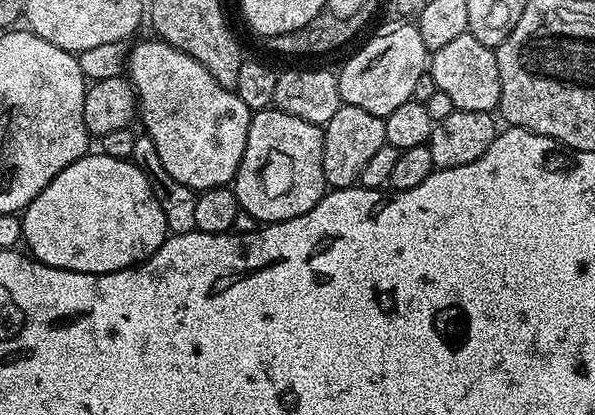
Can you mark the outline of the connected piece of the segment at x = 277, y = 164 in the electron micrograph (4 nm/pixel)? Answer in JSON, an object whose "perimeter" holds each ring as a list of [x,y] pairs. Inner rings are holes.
{"perimeter":[[[274,106],[254,113],[245,142],[245,154],[241,158],[241,166],[235,175],[233,187],[239,199],[240,209],[264,225],[297,218],[313,210],[313,206],[317,206],[328,187],[323,173],[323,128],[301,118],[293,118],[293,114],[285,114]]]}

